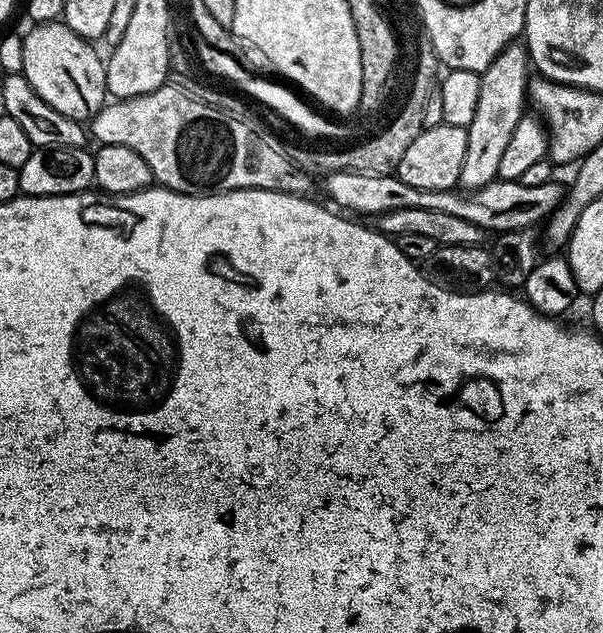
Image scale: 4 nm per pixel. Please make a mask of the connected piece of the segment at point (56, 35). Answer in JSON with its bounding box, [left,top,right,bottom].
[22,20,108,123]

